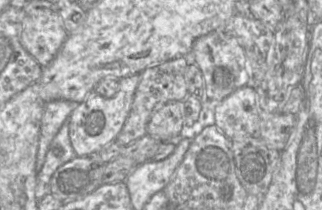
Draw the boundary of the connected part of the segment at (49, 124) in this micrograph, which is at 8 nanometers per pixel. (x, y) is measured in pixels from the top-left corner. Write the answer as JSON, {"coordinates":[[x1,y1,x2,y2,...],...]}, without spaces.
{"coordinates":[[53,100,45,104,41,119,40,136,36,157,36,174,41,170,47,151,54,137,77,104,66,100]]}

